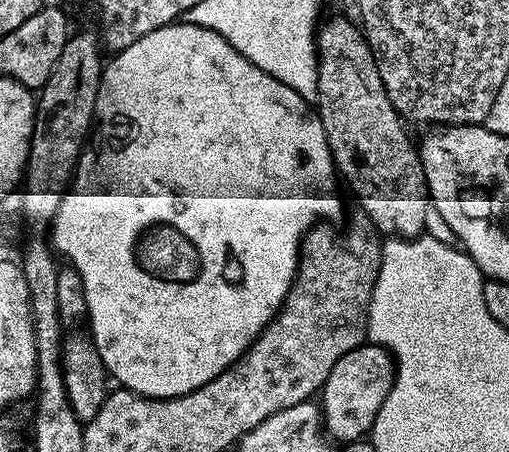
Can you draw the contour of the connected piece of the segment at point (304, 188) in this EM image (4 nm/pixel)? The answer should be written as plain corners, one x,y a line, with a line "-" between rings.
186,22
161,26
149,33
147,39
133,42
133,46
121,50
106,61
103,69
103,81
99,84
99,97
95,103
95,120
97,121
97,131
90,137
89,146
84,147
83,151
79,153
79,162
73,177
73,187
63,193
61,206
49,225
49,233
51,232
49,240
54,251
70,267
75,268
77,274
81,274
81,282
85,282
85,302
87,303
89,328
91,324
89,335
95,341
97,354
101,354
101,362
107,367
108,373
114,379
116,376
119,379
118,383
130,392
140,392
143,396
152,396
154,400
168,400
174,396
184,396
209,382
213,382
213,378
217,378
235,361
240,360
247,353
247,349
251,347
253,341
267,329
267,324
283,307
283,299
289,294
291,283
295,280
295,271
299,269
299,246
307,229
315,227
320,222
335,222
335,219
343,212
343,200
335,193
335,176
337,180
335,160
331,157
329,142
325,138
325,130
323,123
319,121
318,111
309,106
308,101
304,100
301,94
297,94
297,90
285,86
285,82
281,82
277,78
265,74
265,70
253,66
253,62
249,62
249,58
245,58
236,48
229,46
229,42
225,38
221,38
221,34

